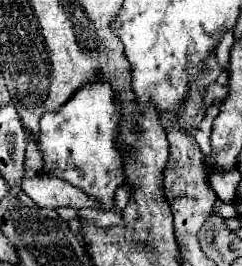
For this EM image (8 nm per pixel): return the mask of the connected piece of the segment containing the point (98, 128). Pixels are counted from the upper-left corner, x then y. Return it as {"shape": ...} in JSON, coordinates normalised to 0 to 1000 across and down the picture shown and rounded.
{"shape":[[[409,289],[393,312],[335,327],[326,350],[310,350],[244,417],[194,425],[169,447],[161,568],[178,583],[186,650],[227,658],[393,741],[426,771],[426,793],[467,793],[467,733],[517,680],[500,590],[483,583],[475,545],[483,462],[500,447],[483,410],[492,395],[475,387],[459,320]]]}

